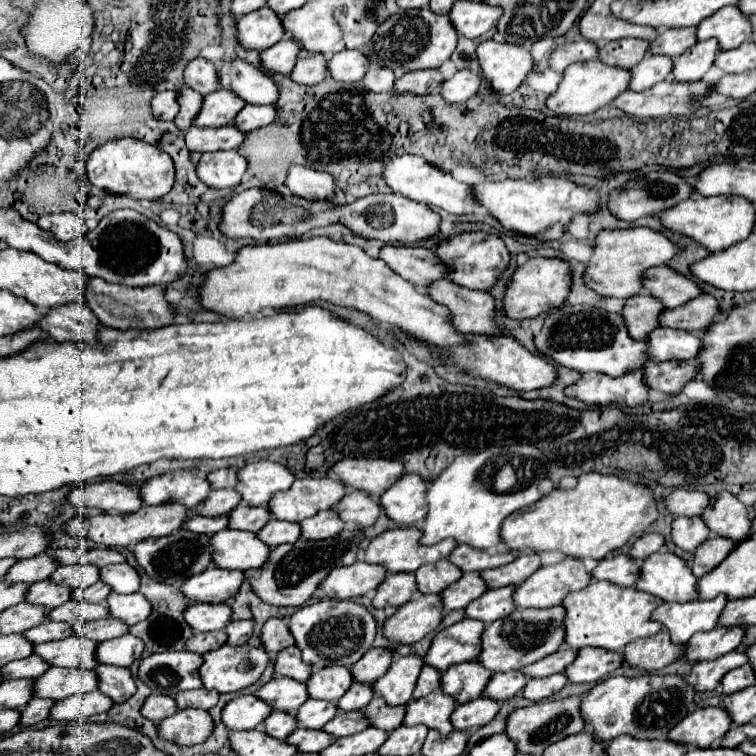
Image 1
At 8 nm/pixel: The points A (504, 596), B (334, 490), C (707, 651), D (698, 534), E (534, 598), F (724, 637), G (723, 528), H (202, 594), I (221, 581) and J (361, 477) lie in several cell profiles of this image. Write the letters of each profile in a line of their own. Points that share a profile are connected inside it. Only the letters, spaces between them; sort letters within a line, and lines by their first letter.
A
B
C F
D
E
G
H I
J

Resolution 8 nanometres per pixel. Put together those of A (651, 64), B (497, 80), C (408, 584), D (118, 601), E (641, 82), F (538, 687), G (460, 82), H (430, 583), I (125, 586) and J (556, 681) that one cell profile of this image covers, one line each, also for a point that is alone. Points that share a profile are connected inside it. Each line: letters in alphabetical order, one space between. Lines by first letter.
A E
B
C
D
F J
G
H
I

